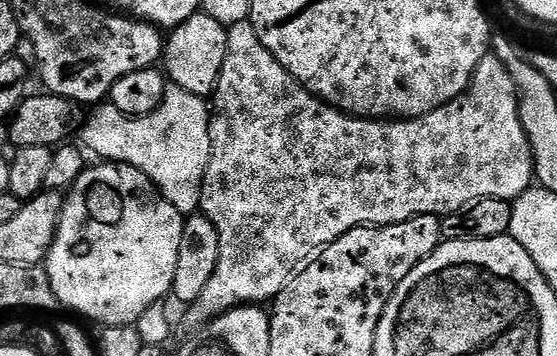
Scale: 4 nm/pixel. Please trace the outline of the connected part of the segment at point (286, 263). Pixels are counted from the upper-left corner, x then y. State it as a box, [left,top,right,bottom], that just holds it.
[186,21,535,332]

